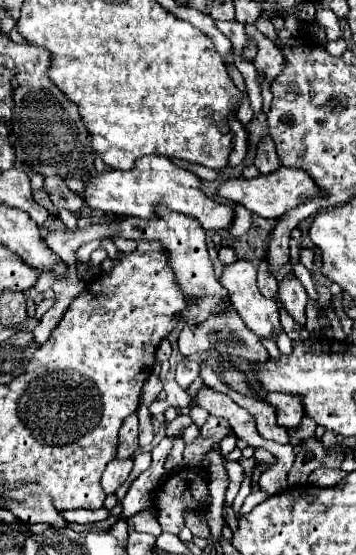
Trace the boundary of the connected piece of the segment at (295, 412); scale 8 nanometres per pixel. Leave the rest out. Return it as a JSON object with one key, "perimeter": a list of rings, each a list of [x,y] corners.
{"perimeter":[[[274,392],[274,396],[266,396],[268,402],[272,402],[278,410],[278,426],[286,428],[286,430],[294,430],[300,426],[302,422],[302,402],[298,400],[298,396],[286,396],[286,394],[278,394]]]}

